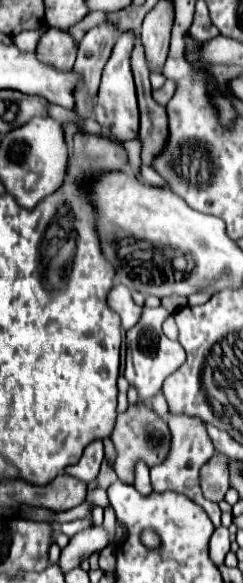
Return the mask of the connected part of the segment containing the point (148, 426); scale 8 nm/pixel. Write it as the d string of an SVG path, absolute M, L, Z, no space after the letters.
M138 400L136 404L128 404L126 412L118 414L118 422L116 428L110 436L116 444L118 456L116 456L116 476L126 482L132 484L134 482L134 466L136 462L146 462L150 468L156 464L162 464L168 456L168 448L170 448L170 432L168 432L168 424L148 406L144 404L144 400Z

